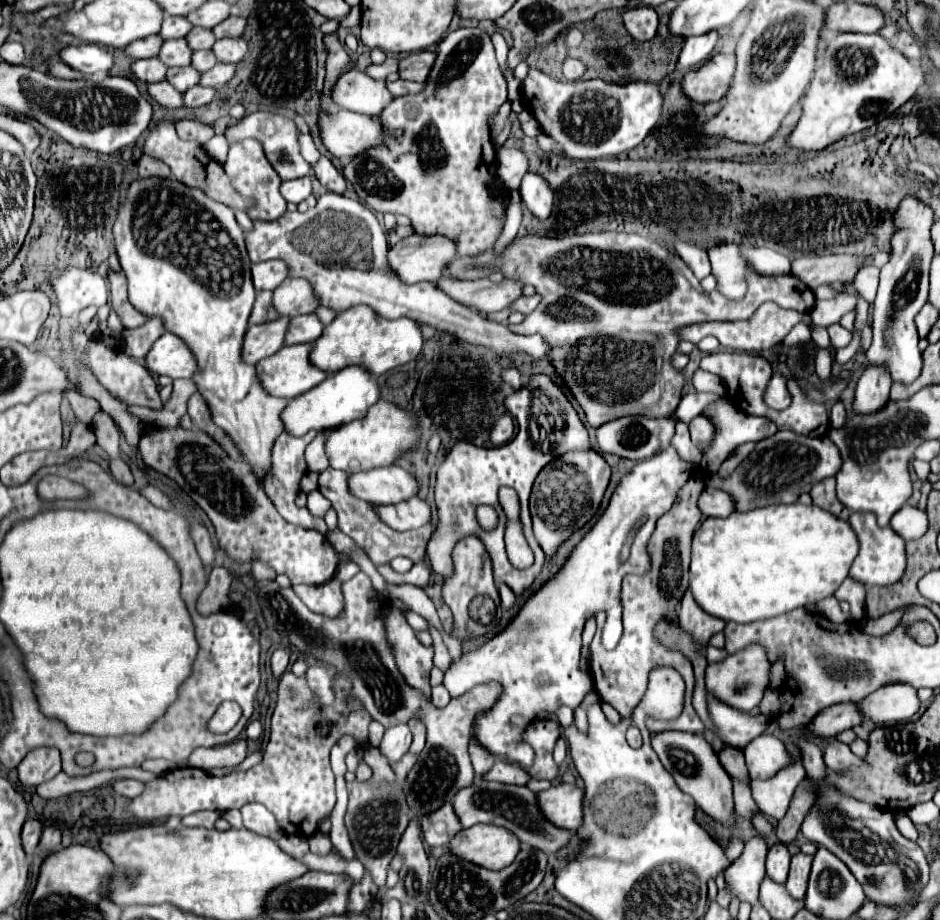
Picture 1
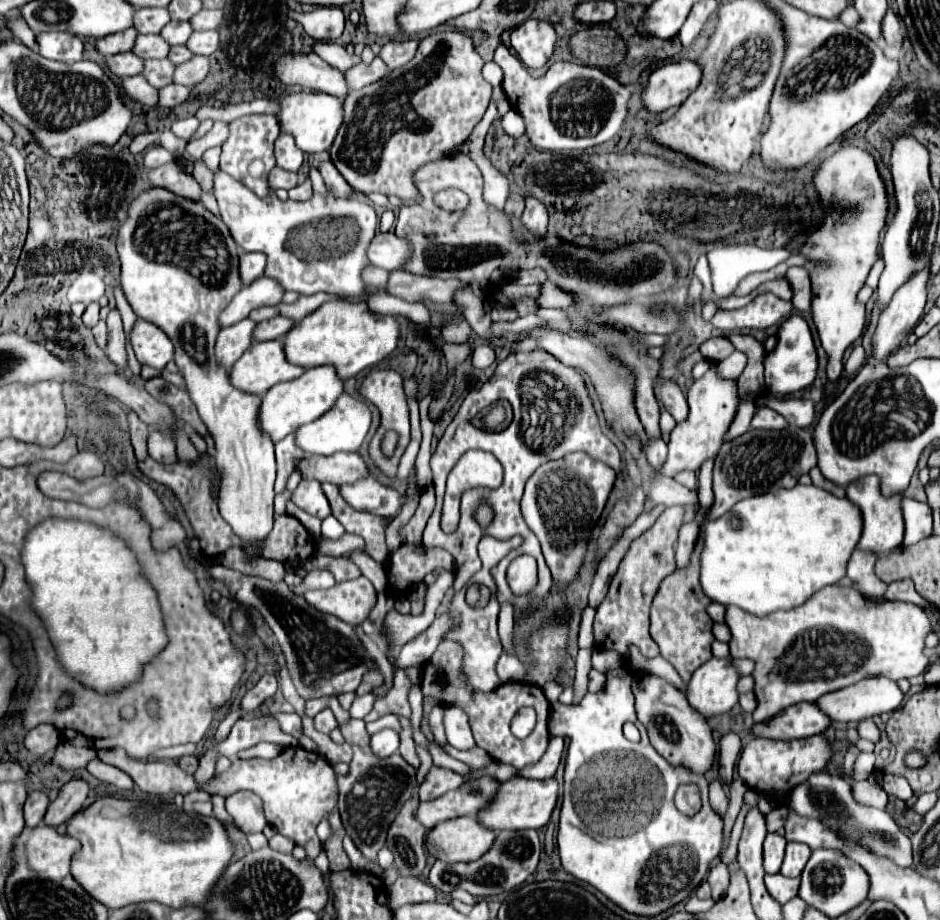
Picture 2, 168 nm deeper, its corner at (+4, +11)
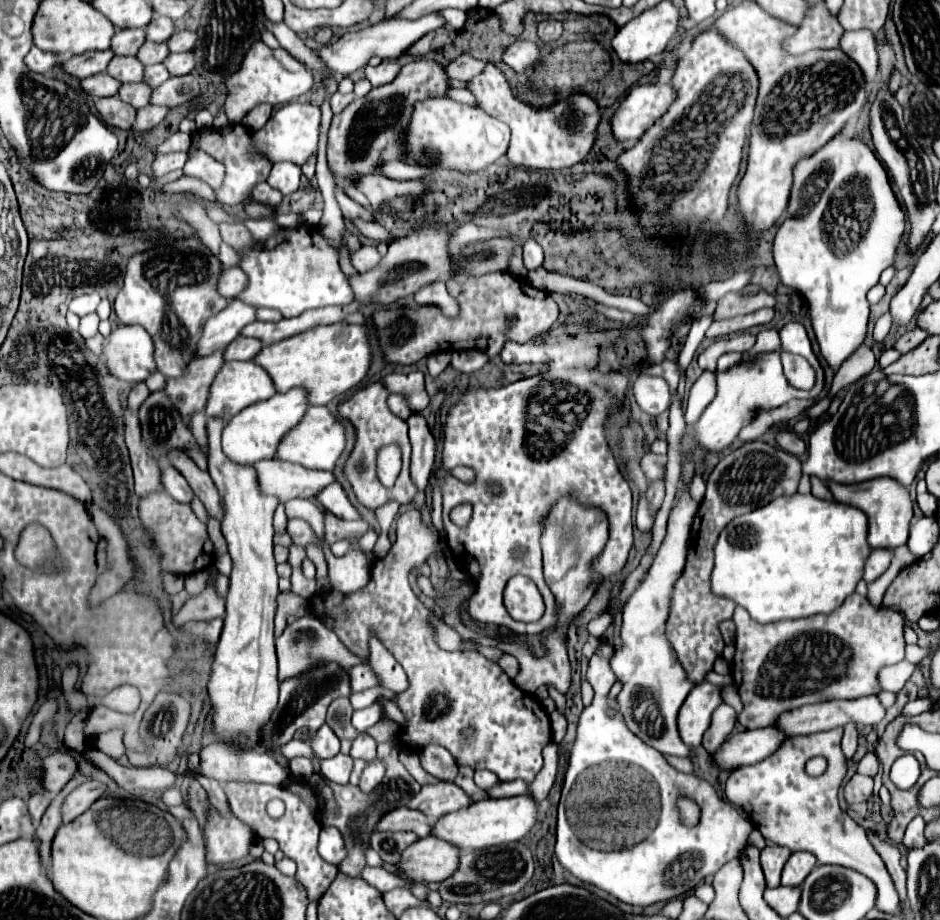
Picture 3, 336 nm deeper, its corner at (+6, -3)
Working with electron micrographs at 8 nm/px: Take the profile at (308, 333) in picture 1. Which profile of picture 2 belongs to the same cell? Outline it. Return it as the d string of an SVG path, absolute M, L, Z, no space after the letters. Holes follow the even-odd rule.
M276 316L276 318L272 318L272 320L266 320L266 322L256 324L256 328L254 328L254 332L252 332L252 338L254 338L254 342L280 340L292 326L294 326L292 320L288 320L288 318L284 318L284 316Z

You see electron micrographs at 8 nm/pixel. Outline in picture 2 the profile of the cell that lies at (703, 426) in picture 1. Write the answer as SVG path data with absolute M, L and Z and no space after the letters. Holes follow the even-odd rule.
M658 376L654 380L654 392L656 392L656 398L662 402L662 406L674 416L676 422L682 422L688 416L686 398L674 380Z

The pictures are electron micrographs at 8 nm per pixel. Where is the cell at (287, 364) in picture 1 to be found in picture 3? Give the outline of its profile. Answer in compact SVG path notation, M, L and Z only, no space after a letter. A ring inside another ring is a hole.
M226 362L222 372L216 376L214 386L210 388L210 398L208 398L208 406L206 406L206 414L208 416L236 416L238 412L242 412L244 408L248 408L250 404L268 400L270 396L276 394L276 386L270 378L270 374L258 366L256 362Z

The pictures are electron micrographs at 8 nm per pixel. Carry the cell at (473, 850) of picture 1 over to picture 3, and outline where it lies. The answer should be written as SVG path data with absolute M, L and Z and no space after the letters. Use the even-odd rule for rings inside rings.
M426 836L404 850L398 866L416 882L432 884L450 878L458 870L458 860L458 846L436 836Z

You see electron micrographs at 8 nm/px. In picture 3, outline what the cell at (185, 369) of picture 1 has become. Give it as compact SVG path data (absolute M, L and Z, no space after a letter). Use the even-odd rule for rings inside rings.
M118 326L102 348L104 364L120 382L138 384L156 372L154 344L142 326Z

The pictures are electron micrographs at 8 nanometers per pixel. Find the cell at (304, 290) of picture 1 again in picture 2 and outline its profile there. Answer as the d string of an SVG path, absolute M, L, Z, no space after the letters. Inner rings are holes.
M262 276L260 280L254 280L252 284L244 286L234 298L232 302L222 310L220 314L220 328L232 326L236 322L240 322L242 318L246 318L250 314L250 310L260 308L260 306L276 306L280 304L284 290L280 288L278 282L274 282L272 278Z

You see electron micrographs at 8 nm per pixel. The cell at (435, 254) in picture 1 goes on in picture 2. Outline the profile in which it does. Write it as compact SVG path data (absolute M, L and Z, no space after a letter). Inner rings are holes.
M378 232L368 246L368 260L388 272L398 270L410 256L410 244L398 238L394 232Z

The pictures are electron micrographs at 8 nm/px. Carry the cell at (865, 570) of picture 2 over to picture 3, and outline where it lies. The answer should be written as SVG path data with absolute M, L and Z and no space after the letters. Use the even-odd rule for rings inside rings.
M872 550L870 552L870 556L868 556L868 560L866 560L866 566L864 566L864 580L870 584L870 582L874 582L878 576L882 576L886 570L888 570L888 566L890 566L890 560L892 560L892 552L888 550Z

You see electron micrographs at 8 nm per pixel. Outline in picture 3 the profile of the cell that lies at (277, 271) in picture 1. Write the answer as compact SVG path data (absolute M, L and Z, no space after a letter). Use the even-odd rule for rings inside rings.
M226 268L218 282L218 292L228 300L234 300L242 290L246 290L246 274L240 268Z

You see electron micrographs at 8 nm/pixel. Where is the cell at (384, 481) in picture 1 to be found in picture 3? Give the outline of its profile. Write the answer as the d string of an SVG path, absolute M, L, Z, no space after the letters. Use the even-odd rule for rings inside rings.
M262 460L254 464L260 480L260 488L266 494L276 496L280 502L292 498L316 498L326 484L334 484L334 472L326 470L308 470L298 464L282 460Z

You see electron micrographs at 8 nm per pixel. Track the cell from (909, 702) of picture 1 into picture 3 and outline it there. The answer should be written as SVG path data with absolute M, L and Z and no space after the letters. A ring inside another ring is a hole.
M862 696L856 700L830 700L830 702L810 704L810 706L784 712L778 718L776 726L786 734L814 734L832 728L844 728L848 722L854 722L856 726L876 726L884 716L886 716L886 708L880 704L878 696L866 696L866 698Z

